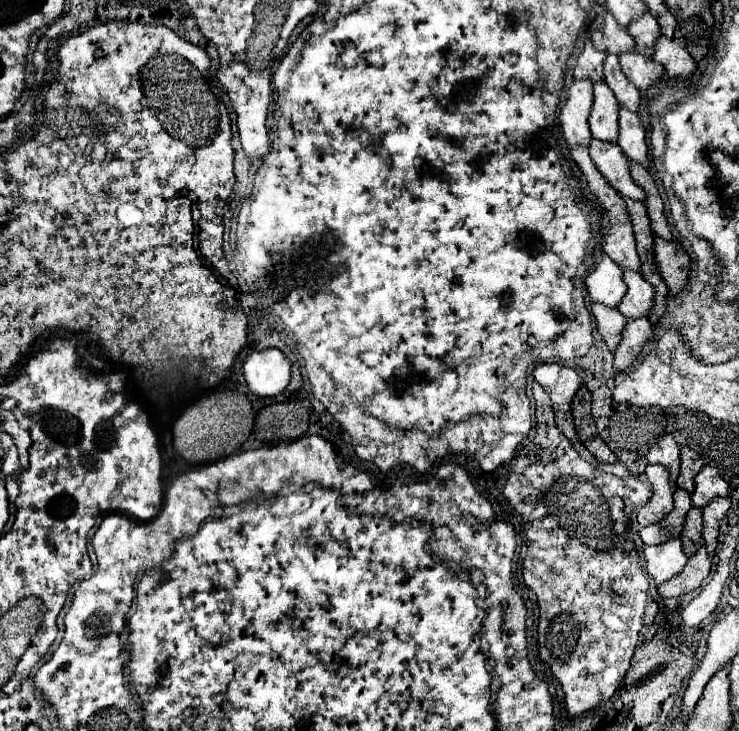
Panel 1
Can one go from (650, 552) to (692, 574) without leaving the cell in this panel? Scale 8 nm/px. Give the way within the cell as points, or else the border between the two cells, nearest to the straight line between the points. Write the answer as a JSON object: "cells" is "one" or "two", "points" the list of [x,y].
{"cells":"two","points":[[658,585],[662,585],[664,582],[670,580],[670,578],[680,575],[682,573],[682,570],[684,570],[684,568],[686,567],[689,557]]}

